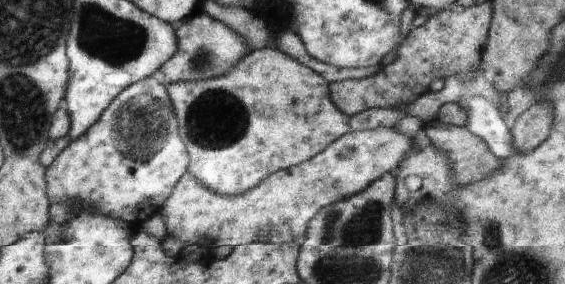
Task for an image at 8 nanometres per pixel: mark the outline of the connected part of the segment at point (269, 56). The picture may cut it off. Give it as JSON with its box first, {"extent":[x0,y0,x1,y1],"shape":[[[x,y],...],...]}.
{"extent":[166,46,350,197],"shape":[[[269,46],[262,50],[253,50],[251,54],[247,54],[247,56],[245,56],[243,60],[239,60],[239,62],[233,66],[233,70],[227,72],[225,76],[217,76],[211,78],[211,80],[205,80],[205,82],[178,81],[177,83],[167,84],[166,88],[168,96],[170,97],[170,103],[176,113],[179,137],[183,144],[185,144],[190,159],[187,172],[194,177],[194,180],[197,180],[197,183],[203,184],[205,188],[217,195],[227,197],[245,195],[275,172],[301,165],[303,162],[313,158],[313,156],[320,154],[341,136],[350,132],[350,127],[347,125],[349,117],[345,117],[331,103],[328,96],[328,83],[324,80],[324,77],[300,61],[289,57],[287,53]]]}

